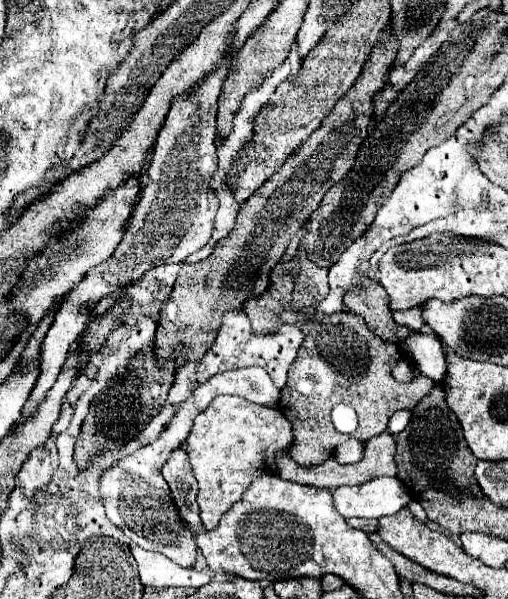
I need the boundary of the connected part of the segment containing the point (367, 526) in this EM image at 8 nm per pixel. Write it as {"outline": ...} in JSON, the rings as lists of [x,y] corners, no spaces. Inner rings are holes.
{"outline":[[[351,517],[347,519],[347,523],[363,533],[373,533],[377,529],[377,519],[359,519],[359,517]]]}

